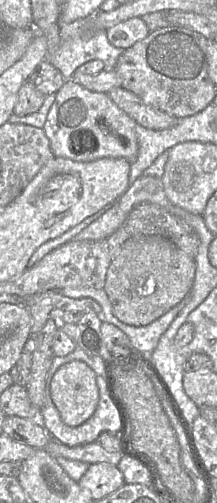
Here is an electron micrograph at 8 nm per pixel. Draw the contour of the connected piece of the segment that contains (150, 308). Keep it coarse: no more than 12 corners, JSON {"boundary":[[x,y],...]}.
{"boundary":[[159,235],[107,270],[115,316],[146,326],[180,303],[195,257]]}

